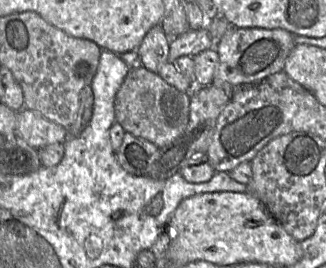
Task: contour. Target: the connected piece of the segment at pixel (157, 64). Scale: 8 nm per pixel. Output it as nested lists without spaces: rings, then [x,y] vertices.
[[[161,26],[152,27],[136,50],[139,65],[151,72],[158,73],[159,69],[169,62],[169,48],[168,39]]]

